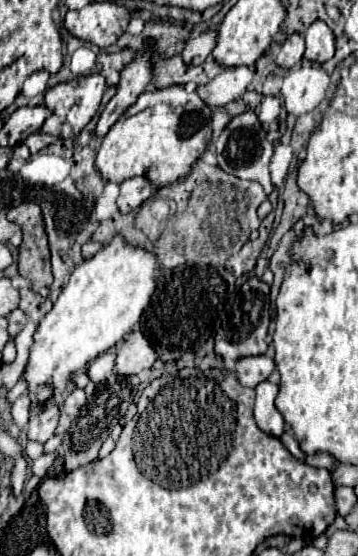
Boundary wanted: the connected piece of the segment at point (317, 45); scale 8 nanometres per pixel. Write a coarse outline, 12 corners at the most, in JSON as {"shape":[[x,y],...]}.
{"shape":[[324,21],[306,31],[308,61],[334,57],[334,33]]}

